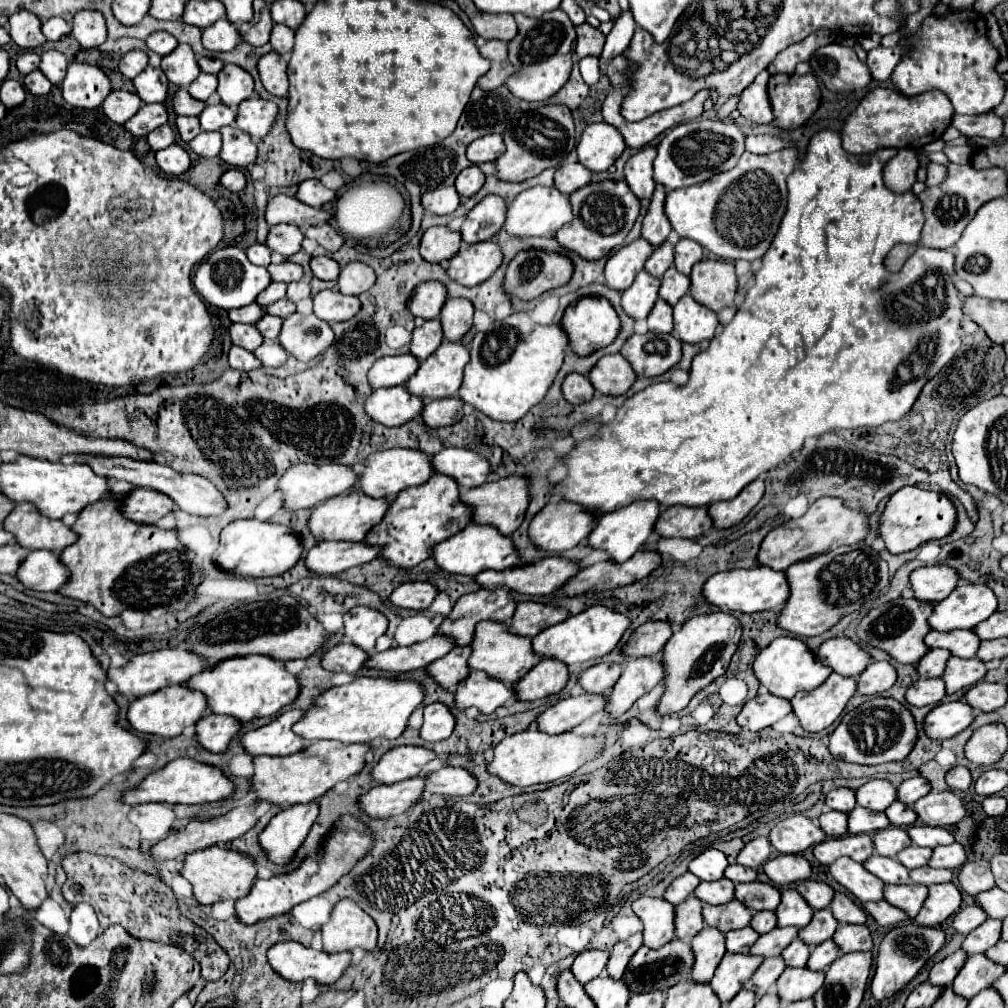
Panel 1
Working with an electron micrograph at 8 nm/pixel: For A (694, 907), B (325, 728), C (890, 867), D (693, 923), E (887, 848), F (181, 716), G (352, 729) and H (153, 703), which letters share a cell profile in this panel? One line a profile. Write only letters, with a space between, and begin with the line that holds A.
A D
B G
C
E
F H

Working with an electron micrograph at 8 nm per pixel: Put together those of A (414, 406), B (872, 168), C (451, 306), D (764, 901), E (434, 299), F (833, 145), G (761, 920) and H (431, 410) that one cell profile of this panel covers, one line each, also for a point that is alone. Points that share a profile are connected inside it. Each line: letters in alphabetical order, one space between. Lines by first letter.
A
B F
C
D
E
G
H

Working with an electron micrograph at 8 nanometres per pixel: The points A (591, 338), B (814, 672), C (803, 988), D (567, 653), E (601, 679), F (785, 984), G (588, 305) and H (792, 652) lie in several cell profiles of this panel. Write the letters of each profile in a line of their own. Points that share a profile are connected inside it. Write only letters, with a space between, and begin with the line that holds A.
A G
B H
C F
D
E

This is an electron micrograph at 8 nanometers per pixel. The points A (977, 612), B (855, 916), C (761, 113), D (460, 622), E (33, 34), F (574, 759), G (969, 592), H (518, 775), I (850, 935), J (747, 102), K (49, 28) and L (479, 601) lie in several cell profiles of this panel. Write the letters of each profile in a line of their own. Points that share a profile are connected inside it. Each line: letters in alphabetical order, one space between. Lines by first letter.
A G
B
C J
D L
E
F H
I
K

